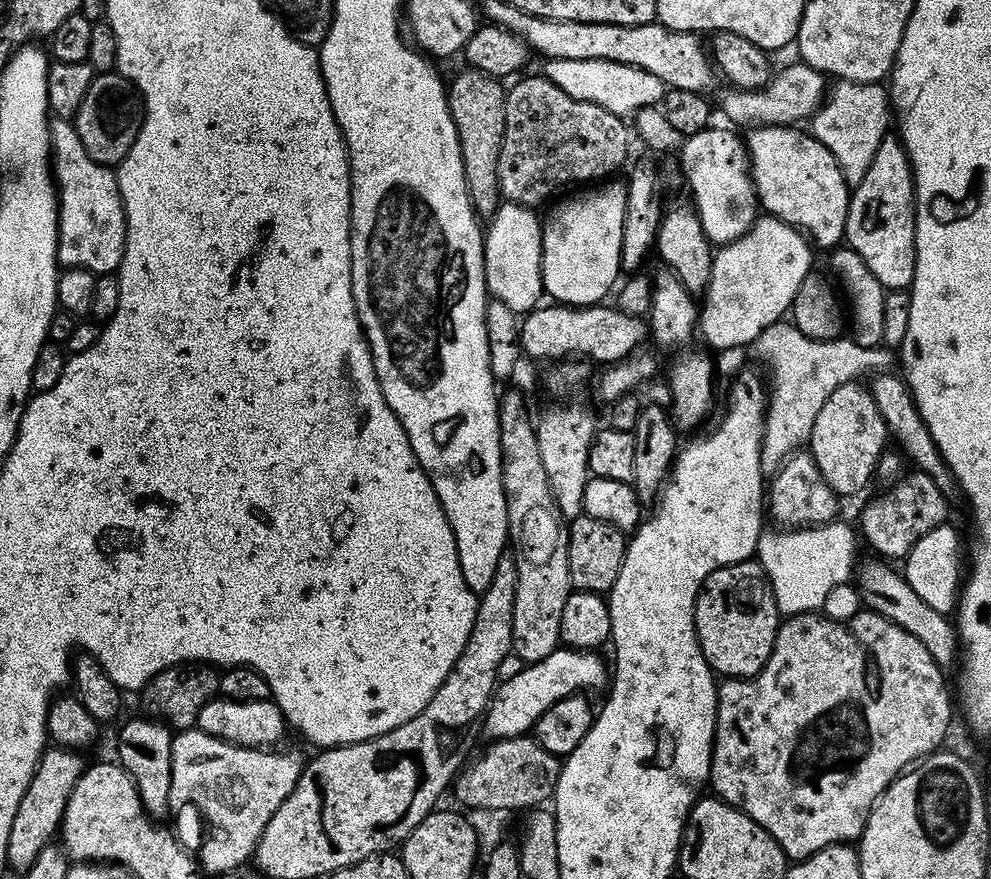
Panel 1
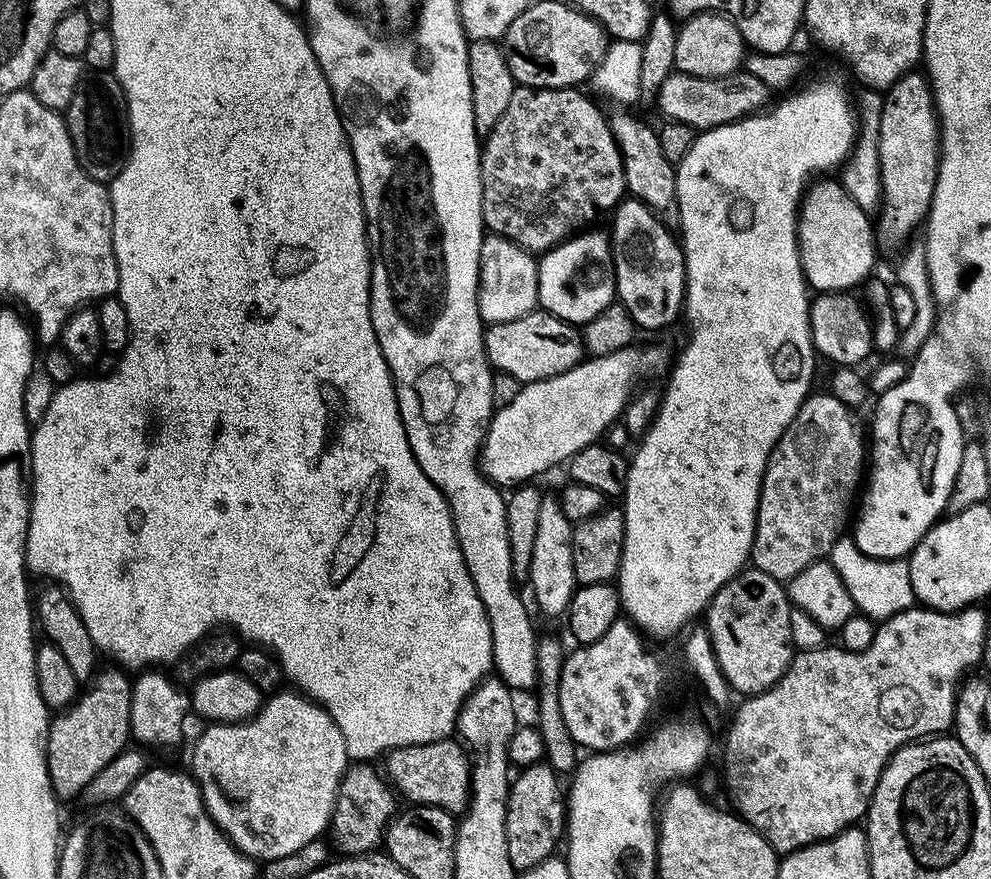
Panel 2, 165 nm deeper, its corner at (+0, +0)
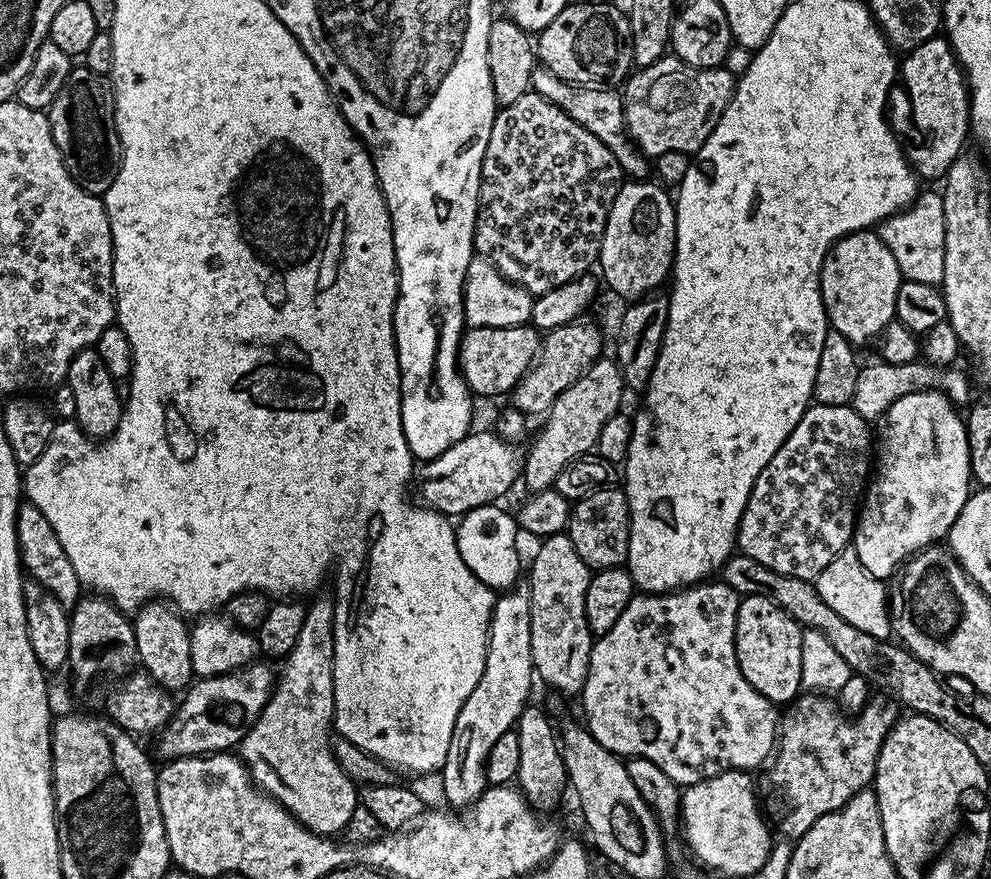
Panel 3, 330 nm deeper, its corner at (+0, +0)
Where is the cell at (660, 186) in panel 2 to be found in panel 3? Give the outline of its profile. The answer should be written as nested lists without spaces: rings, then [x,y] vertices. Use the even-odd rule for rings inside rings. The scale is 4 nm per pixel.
[[[538,66],[532,72],[531,91],[542,94],[542,98],[554,102],[554,106],[570,114],[570,118],[574,118],[578,126],[586,126],[586,130],[590,130],[590,134],[594,134],[594,138],[601,140],[612,151],[614,158],[618,158],[620,169],[624,172],[625,177],[632,180],[649,179],[649,157],[632,143],[632,137],[629,136],[628,127],[624,121],[624,97],[618,94],[615,87],[571,84],[555,76],[548,68]]]

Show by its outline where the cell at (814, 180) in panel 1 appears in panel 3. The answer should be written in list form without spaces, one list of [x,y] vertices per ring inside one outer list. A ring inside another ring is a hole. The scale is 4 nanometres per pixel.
[[[865,230],[843,236],[828,251],[820,271],[820,293],[830,328],[844,335],[853,346],[875,341],[890,321],[896,319],[898,286],[901,282],[898,262],[886,250],[875,231]]]

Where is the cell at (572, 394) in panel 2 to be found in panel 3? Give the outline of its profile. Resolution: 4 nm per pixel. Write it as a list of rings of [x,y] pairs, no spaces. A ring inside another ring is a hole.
[[[495,431],[476,432],[464,437],[450,450],[433,460],[427,461],[419,469],[420,496],[427,507],[443,512],[449,518],[459,518],[465,512],[497,503],[512,488],[512,483],[522,476],[522,452],[515,443],[501,440]]]

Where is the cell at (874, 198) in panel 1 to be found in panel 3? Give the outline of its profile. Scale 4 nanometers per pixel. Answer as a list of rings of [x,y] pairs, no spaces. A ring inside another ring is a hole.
[[[937,34],[907,53],[898,72],[902,77],[902,84],[904,80],[905,90],[908,91],[908,108],[912,111],[912,129],[908,132],[908,144],[906,140],[908,163],[921,181],[939,181],[948,175],[952,163],[965,151],[964,143],[970,140],[970,93],[968,82],[964,79],[964,69],[960,67],[951,44],[943,35]]]

